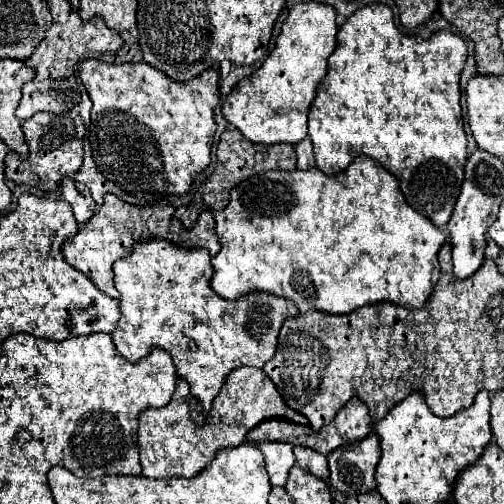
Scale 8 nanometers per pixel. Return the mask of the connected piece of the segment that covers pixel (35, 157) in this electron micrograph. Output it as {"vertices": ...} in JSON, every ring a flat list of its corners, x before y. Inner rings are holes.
{"vertices":[[77,111,65,113,35,113,31,119,23,121,23,133,29,143,29,157,19,159,15,151,5,157,5,175,15,183,25,183,41,191,53,191,63,177,73,175,83,163,83,137,85,125]]}

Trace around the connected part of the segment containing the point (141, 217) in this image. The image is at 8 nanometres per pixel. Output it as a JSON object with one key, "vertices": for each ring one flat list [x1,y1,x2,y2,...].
{"vertices":[[107,193,103,205,99,211,79,229,79,233,71,239,67,239,61,247,63,257,67,263,71,263,75,269,85,273,101,291,107,295,119,299,119,291,115,289,113,283,113,269,111,265,131,253,133,241,135,239,149,239,149,237,161,237,167,241,173,241,181,247,203,247,209,251,209,255,215,255,219,251,219,241,215,235,215,221,213,221,213,211,205,209,199,217,199,223,195,223,193,229,185,229,181,221,175,217,175,207,153,207,153,205,131,205,121,201,117,195]]}

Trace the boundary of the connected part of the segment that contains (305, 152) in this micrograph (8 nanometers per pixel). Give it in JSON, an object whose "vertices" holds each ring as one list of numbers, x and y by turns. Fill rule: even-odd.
{"vertices":[[303,139,301,143,295,145,297,151,297,167,299,169,309,169,315,165,315,157,313,157,313,143,309,139]]}

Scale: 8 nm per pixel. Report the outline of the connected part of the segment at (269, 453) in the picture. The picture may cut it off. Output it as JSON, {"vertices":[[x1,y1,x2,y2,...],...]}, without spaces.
{"vertices":[[255,443,259,451,265,457,267,473,271,477,273,487,283,487,289,475,289,469,295,465,295,455,293,455,293,445,291,443]]}

